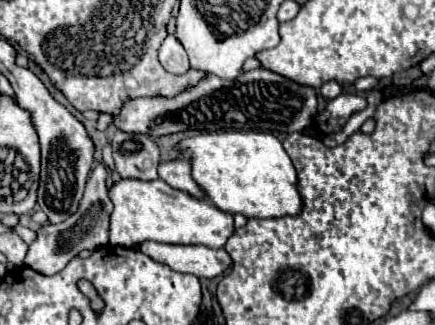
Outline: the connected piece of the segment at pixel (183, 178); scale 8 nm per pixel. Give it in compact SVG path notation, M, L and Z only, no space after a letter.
M174 160L174 162L162 162L158 166L158 176L172 188L180 188L196 198L204 198L202 188L192 180L192 170L188 160Z

